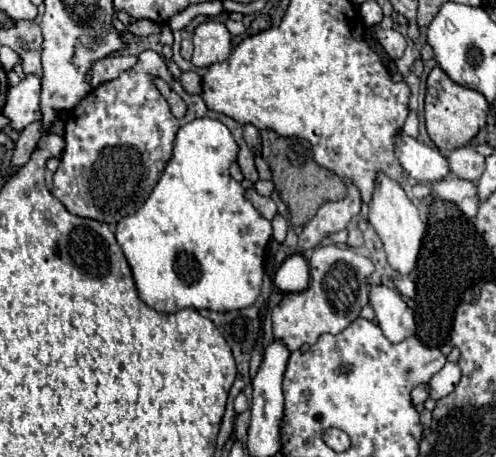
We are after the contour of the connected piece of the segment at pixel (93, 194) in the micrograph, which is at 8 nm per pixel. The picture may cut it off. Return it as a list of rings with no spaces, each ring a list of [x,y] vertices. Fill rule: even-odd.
[[[151,50],[139,54],[137,64],[125,70],[119,78],[105,82],[91,90],[73,112],[69,112],[65,124],[65,150],[61,154],[59,168],[53,174],[53,196],[65,204],[65,208],[83,218],[117,224],[121,218],[135,214],[139,206],[153,192],[163,168],[167,166],[177,130],[195,118],[217,118],[229,126],[237,146],[237,164],[245,178],[257,182],[257,170],[253,164],[253,152],[243,140],[243,126],[225,114],[211,112],[201,96],[191,96],[171,76],[165,60]],[[153,76],[161,76],[189,106],[187,116],[177,120],[167,100],[153,86]]]

